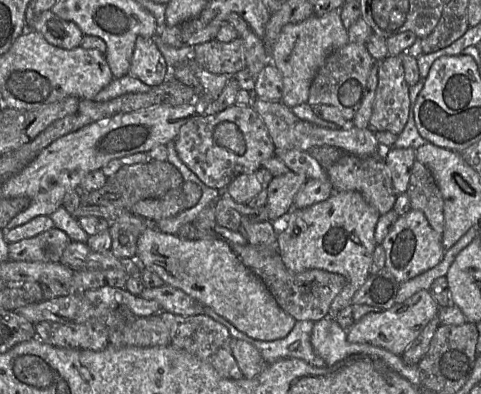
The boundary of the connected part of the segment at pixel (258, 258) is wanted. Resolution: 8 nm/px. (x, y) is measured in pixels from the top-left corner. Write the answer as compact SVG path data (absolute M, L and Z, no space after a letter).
M278 241L271 245L230 244L241 262L258 276L275 298L278 305L297 321L318 321L329 311L333 299L346 284L346 279L338 273L322 269L309 269L301 273L289 271L281 258Z

